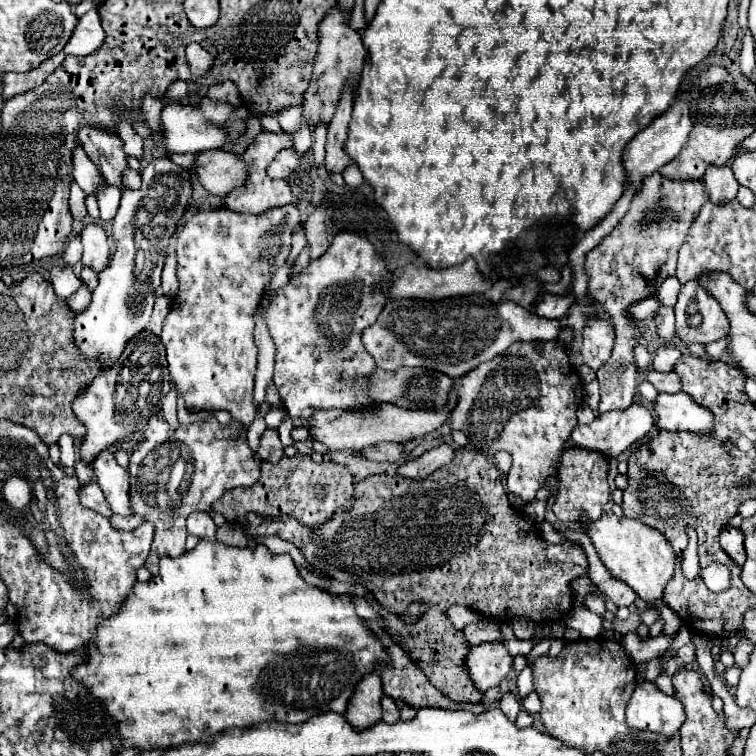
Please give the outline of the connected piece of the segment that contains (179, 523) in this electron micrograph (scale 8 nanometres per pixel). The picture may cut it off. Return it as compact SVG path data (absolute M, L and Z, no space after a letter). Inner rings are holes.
M153 417L141 439L133 445L129 475L133 513L155 525L155 537L145 567L151 575L157 575L163 555L177 557L185 553L185 519L189 513L209 511L225 491L253 485L259 479L259 463L255 463L255 453L245 441L245 425L233 423L225 427L211 417L203 423L173 429L167 421Z

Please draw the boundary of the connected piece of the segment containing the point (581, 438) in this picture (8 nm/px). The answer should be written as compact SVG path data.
M633 403L629 405L627 409L615 409L611 413L603 413L599 419L595 419L591 425L585 425L585 427L577 427L573 431L573 441L577 447L583 447L583 449L591 449L591 451L601 451L601 453L607 453L611 457L617 457L621 451L625 451L629 445L633 445L635 441L639 441L641 437L645 437L651 429L653 429L655 421L653 421L653 415L651 411L645 407L645 405L639 405L639 403Z

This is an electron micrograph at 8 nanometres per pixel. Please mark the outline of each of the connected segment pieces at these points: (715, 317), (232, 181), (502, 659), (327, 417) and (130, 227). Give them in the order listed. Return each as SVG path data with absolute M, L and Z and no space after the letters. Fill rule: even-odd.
M687 281L675 303L677 337L683 343L711 343L727 337L727 315L699 281Z
M223 149L199 153L195 159L195 173L201 179L201 185L219 197L225 197L231 189L245 187L247 183L247 165L243 165L243 159Z
M491 641L479 647L471 647L465 655L465 669L471 677L473 685L479 691L487 691L501 683L501 679L509 673L513 665L513 657L505 649L503 643Z
M451 391L447 409L441 409L441 411L409 411L409 409L401 409L395 405L379 405L379 409L365 411L365 413L319 411L311 419L311 437L325 443L331 451L343 451L343 449L359 451L359 449L365 449L365 447L381 443L381 441L401 443L401 441L415 439L415 437L421 437L421 435L437 429L447 419L447 415L455 403L457 403L457 395L455 395L455 391Z
M169 157L147 163L141 171L143 185L139 191L125 189L121 205L113 219L115 253L93 291L91 305L75 317L75 341L87 359L97 359L101 367L115 363L125 343L143 331L149 323L155 289L161 285L161 269L167 257L169 239L173 237L193 193L191 169L175 165Z

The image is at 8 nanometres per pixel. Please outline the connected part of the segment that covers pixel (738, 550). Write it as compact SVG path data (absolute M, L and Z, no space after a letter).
M725 527L721 531L719 543L723 547L723 551L737 563L743 565L745 563L745 547L743 547L743 531L735 529L735 527Z

